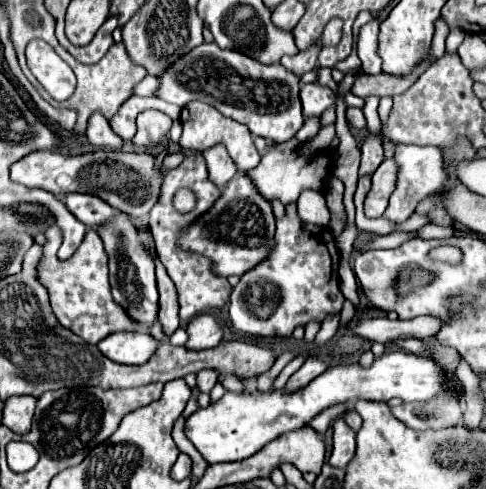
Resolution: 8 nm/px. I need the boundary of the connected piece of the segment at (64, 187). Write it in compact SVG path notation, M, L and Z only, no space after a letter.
M53 151L45 153L31 153L21 161L13 163L11 179L15 183L25 185L27 189L45 189L49 193L61 195L69 191L97 195L111 207L119 209L121 213L143 219L159 201L163 171L161 165L155 165L157 157L151 153L125 153L125 151L95 151L77 157L65 157Z

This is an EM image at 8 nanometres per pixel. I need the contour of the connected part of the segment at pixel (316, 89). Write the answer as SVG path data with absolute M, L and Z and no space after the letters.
M307 83L301 87L301 103L305 117L321 117L335 103L335 93L325 85Z

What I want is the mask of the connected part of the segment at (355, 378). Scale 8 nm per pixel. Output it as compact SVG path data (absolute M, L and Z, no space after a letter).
M393 351L375 359L369 369L363 369L357 363L329 367L325 373L321 373L307 387L299 389L293 395L285 393L283 389L265 393L247 391L241 395L227 391L207 409L197 409L193 415L189 415L183 431L209 465L241 461L257 453L265 443L273 441L275 437L305 427L317 413L335 403L345 403L357 397L369 397L371 401L389 401L393 397L399 397L407 403L431 401L437 399L439 393L445 389L451 389L453 393L457 391L457 399L465 399L465 389L461 385L455 385L453 373L445 371L437 361L433 361L431 357Z

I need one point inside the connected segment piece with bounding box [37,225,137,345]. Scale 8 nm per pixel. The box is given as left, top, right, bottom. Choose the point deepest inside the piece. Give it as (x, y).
(79, 290)

